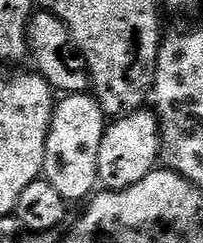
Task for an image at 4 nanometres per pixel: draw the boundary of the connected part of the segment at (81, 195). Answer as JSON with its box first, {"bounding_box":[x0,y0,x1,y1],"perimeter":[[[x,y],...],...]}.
{"bounding_box":[43,92,107,203],"perimeter":[[[88,92],[62,96],[54,104],[43,177],[51,183],[51,187],[55,187],[55,191],[59,191],[59,195],[63,195],[67,203],[84,202],[98,188],[99,143],[103,143],[106,124],[107,118],[100,103]]]}

